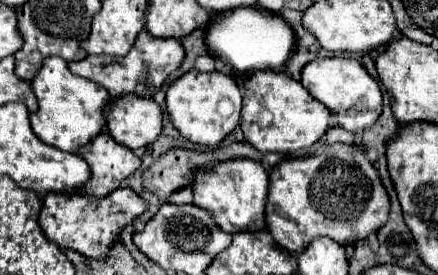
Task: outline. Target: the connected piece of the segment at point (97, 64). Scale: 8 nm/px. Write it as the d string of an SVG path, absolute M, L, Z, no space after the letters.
M142 31L136 37L136 43L132 45L130 53L124 57L112 57L112 55L88 55L82 61L68 63L70 71L78 77L86 77L90 81L96 81L98 85L106 87L112 97L120 97L126 93L136 93L140 97L152 97L164 83L164 79L180 67L184 61L184 47L180 41L172 37L152 37L148 31Z

